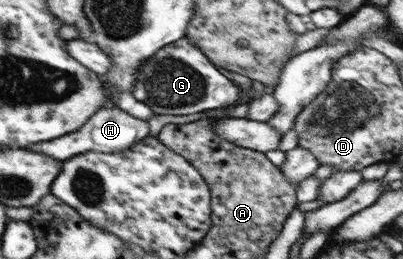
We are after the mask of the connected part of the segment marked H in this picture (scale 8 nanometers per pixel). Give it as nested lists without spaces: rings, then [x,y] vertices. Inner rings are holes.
[[[117,106],[110,108],[102,107],[97,110],[78,130],[61,136],[48,142],[37,142],[36,146],[30,146],[28,151],[42,153],[46,156],[63,161],[84,152],[122,152],[134,144],[138,144],[143,138],[149,136],[150,127],[148,121],[132,117],[132,115],[121,110]]]

